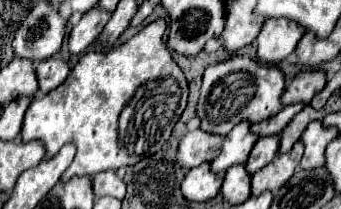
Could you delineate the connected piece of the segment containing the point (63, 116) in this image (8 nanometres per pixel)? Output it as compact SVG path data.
M159 18L147 24L119 48L113 48L109 52L87 52L61 86L31 100L25 112L21 140L43 142L47 160L53 158L65 144L73 144L77 148L75 160L65 170L61 182L67 182L73 176L93 176L105 170L119 170L135 164L135 158L131 158L127 150L119 146L118 120L125 104L131 102L131 94L135 94L143 82L155 82L155 78L171 78L171 82L179 86L179 82L185 78L163 42L165 28L165 20Z

